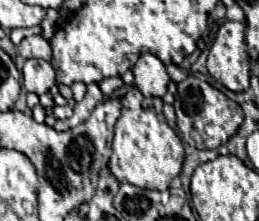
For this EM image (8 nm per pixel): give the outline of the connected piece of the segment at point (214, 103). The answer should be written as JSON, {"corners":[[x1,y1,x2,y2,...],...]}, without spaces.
{"corners":[[191,74,177,84,177,98,173,102,173,108,177,114,177,128,181,138,197,150,215,150,227,144,227,140,235,136,235,132,243,124,243,110,237,102,229,100,223,92]]}

